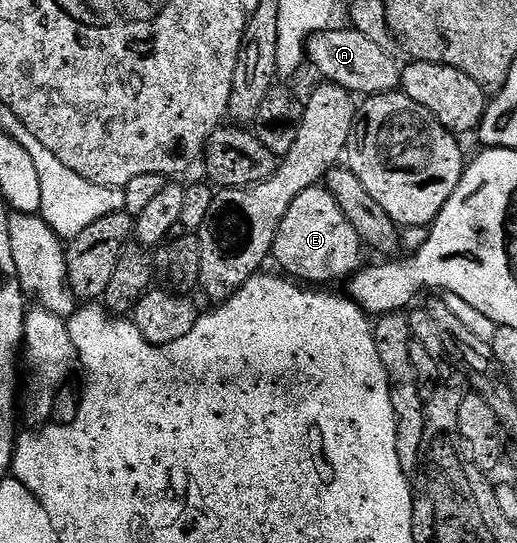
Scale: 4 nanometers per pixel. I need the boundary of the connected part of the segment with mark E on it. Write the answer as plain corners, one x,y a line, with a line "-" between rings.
319,185
304,189
300,197
288,205
288,213
284,213
284,221
280,221
280,229
276,233
272,259
283,267
281,270
291,280
306,285
326,285
322,283
349,280
363,266
362,251
362,238
356,229
352,229
348,217
344,217
344,209
340,209
331,191

